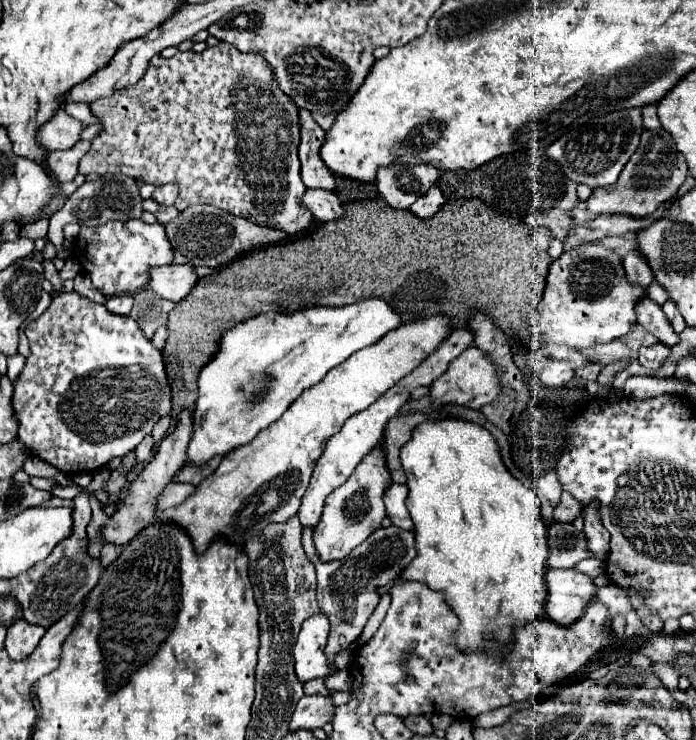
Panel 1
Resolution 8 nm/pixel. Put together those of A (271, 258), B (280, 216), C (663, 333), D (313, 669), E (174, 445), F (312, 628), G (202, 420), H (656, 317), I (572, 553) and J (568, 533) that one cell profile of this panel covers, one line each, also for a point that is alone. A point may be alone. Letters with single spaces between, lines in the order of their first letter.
A
B
C H
D F
E
G
I J

